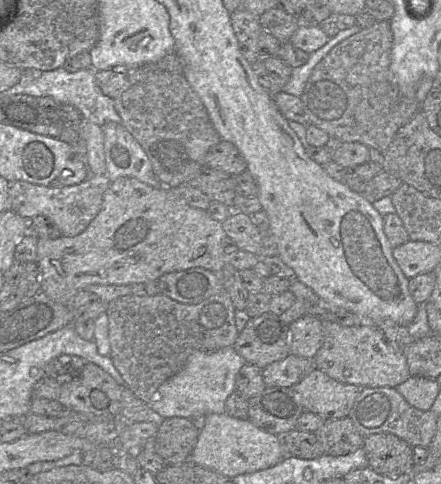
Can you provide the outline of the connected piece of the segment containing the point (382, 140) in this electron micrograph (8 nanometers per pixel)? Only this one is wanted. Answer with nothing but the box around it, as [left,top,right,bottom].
[300,21,421,153]

